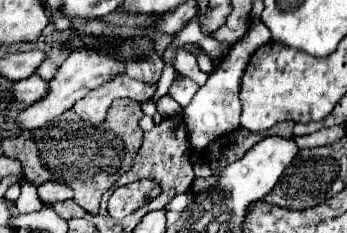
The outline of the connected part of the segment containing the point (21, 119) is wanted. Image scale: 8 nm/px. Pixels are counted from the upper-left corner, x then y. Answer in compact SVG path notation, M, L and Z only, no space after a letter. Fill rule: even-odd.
M74 51L66 57L66 61L58 67L56 75L48 81L48 93L28 105L26 109L22 109L16 117L16 127L20 131L34 131L34 129L40 129L44 125L48 125L52 119L56 119L58 115L62 115L62 111L70 109L80 97L84 97L88 91L100 87L102 83L110 81L114 75L122 73L122 63L114 63L114 57L112 55L106 55L106 51Z

